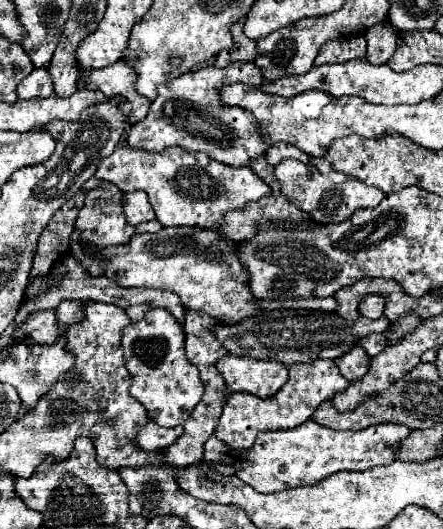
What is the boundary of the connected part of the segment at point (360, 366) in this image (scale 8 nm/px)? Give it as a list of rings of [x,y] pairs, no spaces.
[[[355,347],[351,353],[337,359],[335,363],[337,363],[339,371],[343,373],[343,377],[347,377],[349,381],[359,381],[369,373],[371,355],[367,355],[363,347]]]

